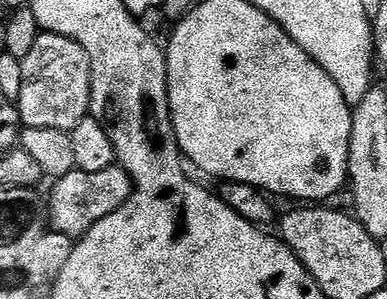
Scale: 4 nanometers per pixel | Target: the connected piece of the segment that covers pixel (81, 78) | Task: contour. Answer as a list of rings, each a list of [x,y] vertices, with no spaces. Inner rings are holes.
[[[41,32],[38,40],[34,40],[34,48],[30,48],[30,56],[20,63],[22,68],[22,92],[18,99],[21,123],[27,128],[58,128],[71,130],[89,117],[92,109],[92,65],[90,56],[72,38],[61,34]]]

